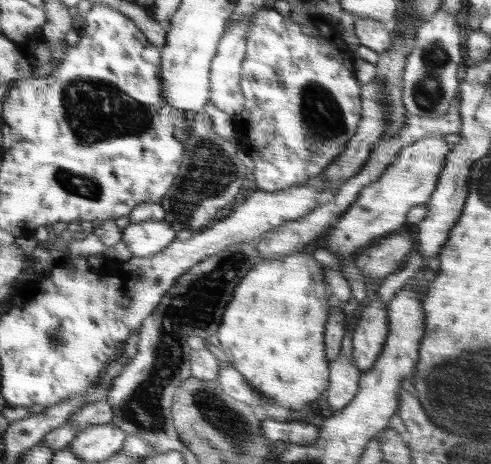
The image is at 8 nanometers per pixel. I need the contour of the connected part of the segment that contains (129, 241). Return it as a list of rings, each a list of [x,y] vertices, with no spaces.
[[[143,221],[122,230],[122,242],[135,257],[155,255],[175,239],[176,232],[163,221]]]

